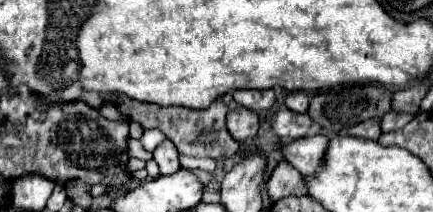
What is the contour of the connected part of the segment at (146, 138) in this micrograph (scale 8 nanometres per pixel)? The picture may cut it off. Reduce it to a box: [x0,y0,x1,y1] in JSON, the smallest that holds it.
[140,131,164,151]

